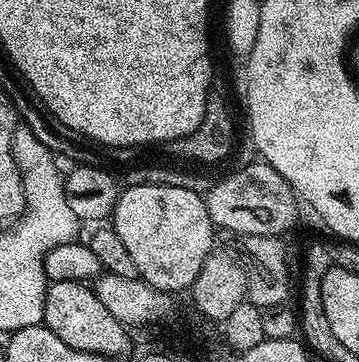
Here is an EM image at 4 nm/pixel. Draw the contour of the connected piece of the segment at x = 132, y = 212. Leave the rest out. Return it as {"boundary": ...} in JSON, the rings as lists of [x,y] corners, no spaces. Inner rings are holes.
{"boundary":[[[132,184],[124,187],[119,193],[119,200],[115,203],[113,227],[117,238],[125,242],[125,250],[129,250],[135,263],[136,273],[149,286],[168,294],[186,293],[197,278],[197,274],[201,274],[201,266],[205,258],[216,247],[217,229],[209,218],[207,201],[194,188],[156,184]]]}

